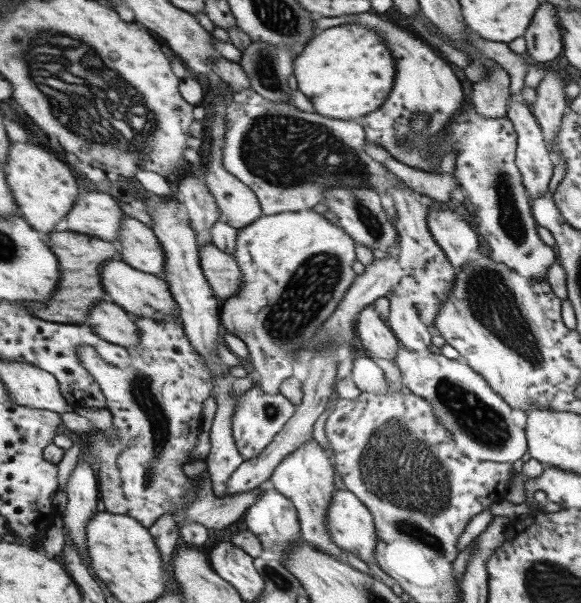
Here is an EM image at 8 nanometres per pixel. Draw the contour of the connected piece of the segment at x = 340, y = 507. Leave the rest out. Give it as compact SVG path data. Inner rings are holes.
M336 489L329 509L332 540L365 563L376 560L377 528L373 512L352 492Z

